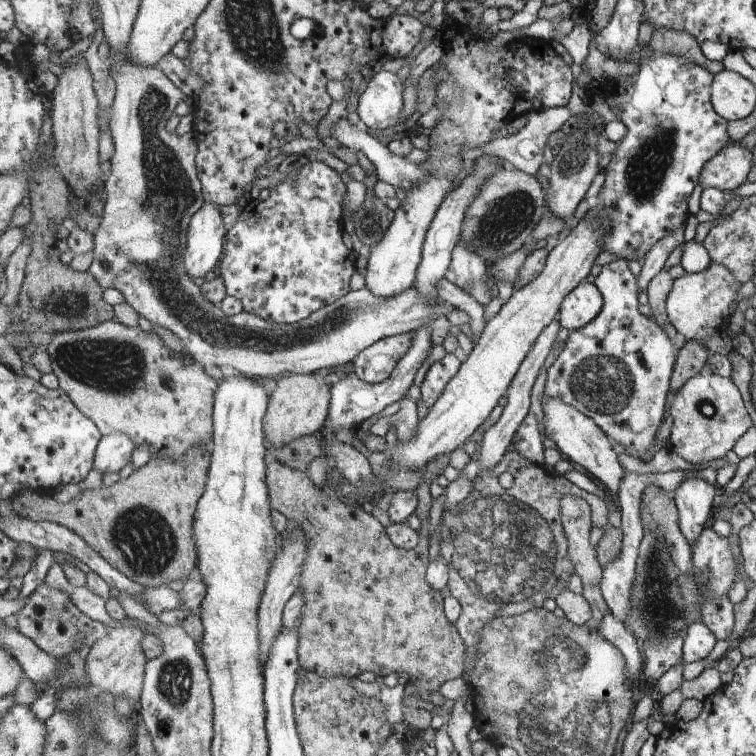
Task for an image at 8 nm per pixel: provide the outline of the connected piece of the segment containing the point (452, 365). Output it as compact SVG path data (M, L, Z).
M447 355L445 358L433 363L426 372L421 388L421 399L426 408L431 410L441 398L449 381L456 376L459 369L459 358Z

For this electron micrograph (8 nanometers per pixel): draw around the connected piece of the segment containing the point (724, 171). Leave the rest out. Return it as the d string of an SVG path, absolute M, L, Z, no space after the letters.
M731 141L704 164L699 184L702 188L733 190L746 182L745 176L751 165L751 150Z

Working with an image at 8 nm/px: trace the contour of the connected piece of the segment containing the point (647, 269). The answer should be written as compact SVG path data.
M679 225L675 230L669 231L669 234L660 238L655 245L649 247L642 263L642 271L638 276L640 292L645 291L647 283L662 270L663 262L669 256L669 252L681 245L685 239L684 226Z

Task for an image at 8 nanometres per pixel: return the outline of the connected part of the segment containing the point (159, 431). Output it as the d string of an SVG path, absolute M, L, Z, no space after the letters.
M115 318L102 322L96 327L78 331L65 331L63 334L57 334L53 342L50 346L47 346L46 349L51 355L52 365L54 366L53 372L59 377L60 387L89 418L92 418L97 423L97 426L100 427L104 435L125 433L134 440L137 447L147 447L153 458L157 457L165 461L179 461L184 455L191 453L198 447L209 447L212 449L215 446L214 435L216 432L214 431L213 409L217 391L220 389L221 378L217 378L215 373L211 374L211 372L209 372L210 369L206 368L201 363L194 363L192 365L185 364L185 360L183 360L184 356L181 358L175 356L175 353L169 350L167 344L163 342L163 338L154 331L152 333L147 333L138 326L127 326L125 323L118 322Z

